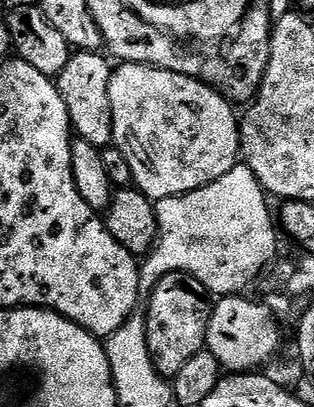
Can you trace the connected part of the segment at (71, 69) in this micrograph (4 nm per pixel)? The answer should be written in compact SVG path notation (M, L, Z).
M76 50L66 66L62 66L60 75L55 77L56 88L62 94L62 102L66 102L66 110L70 114L73 133L101 150L112 144L114 134L114 118L110 110L110 78L113 71L107 55Z

